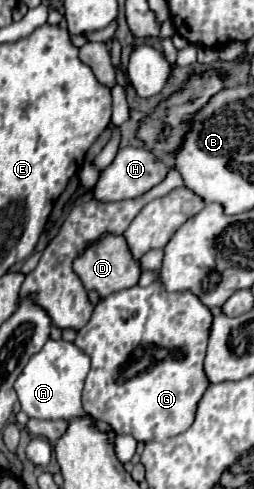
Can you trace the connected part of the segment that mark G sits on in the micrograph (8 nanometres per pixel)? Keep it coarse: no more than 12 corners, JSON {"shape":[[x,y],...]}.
{"shape":[[162,282],[102,298],[84,410],[152,442],[208,388],[210,310]]}

